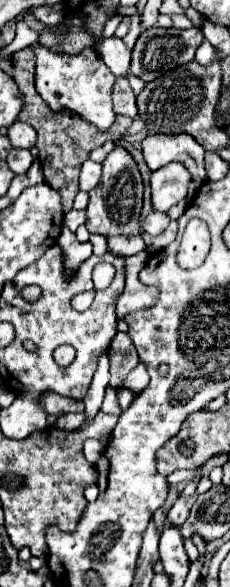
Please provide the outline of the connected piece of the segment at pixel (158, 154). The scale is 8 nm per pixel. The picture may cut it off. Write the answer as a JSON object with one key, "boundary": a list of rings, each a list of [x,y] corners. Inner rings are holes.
{"boundary":[[[186,133],[180,135],[148,135],[142,141],[142,153],[144,161],[148,163],[150,171],[160,169],[166,163],[180,161],[190,171],[192,179],[198,185],[206,183],[206,171],[204,171],[204,149],[194,141],[194,137],[188,137]]]}

